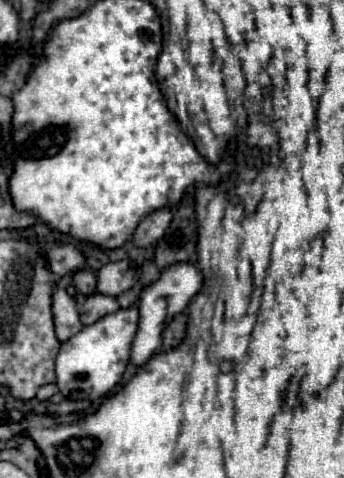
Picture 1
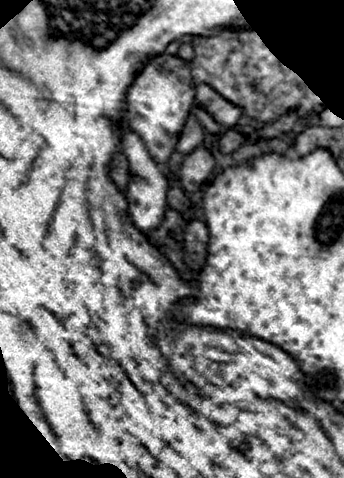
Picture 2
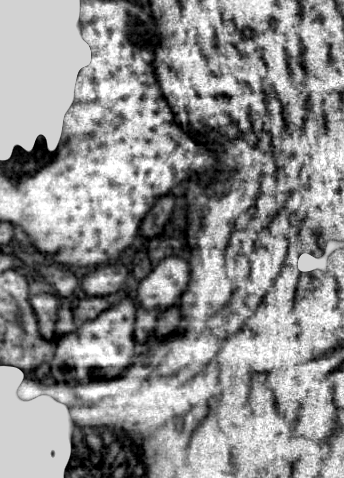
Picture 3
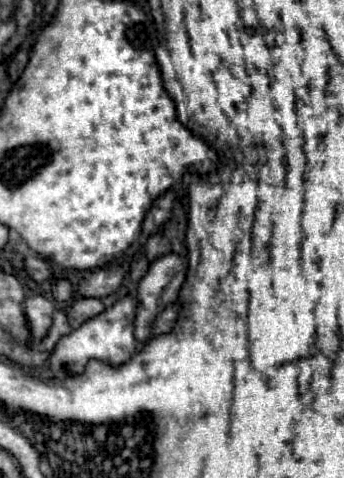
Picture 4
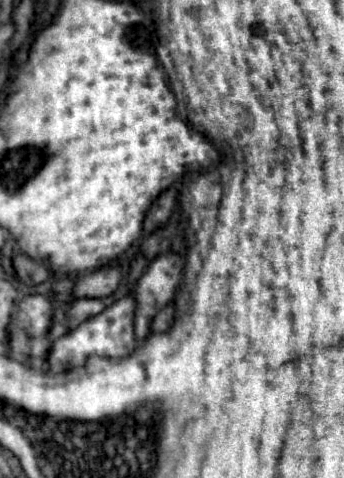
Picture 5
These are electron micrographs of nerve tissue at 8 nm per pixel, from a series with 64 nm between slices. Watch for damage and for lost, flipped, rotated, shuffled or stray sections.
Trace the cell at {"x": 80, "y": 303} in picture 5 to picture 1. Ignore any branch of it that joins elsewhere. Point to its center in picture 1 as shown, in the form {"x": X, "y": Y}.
{"x": 96, "y": 306}

